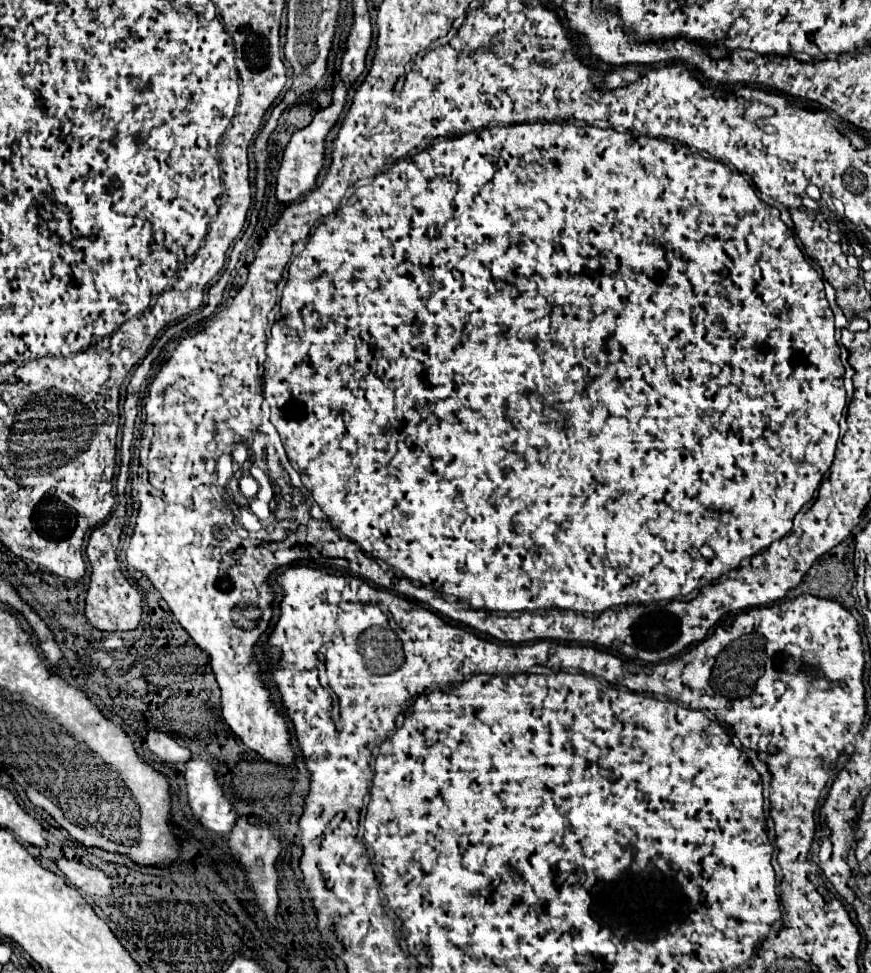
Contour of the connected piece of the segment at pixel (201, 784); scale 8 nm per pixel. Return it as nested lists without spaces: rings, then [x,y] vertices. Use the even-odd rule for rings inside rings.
[[[192,756],[186,764],[184,778],[188,806],[198,822],[218,836],[228,836],[236,824],[236,812],[224,798],[208,760],[202,756]]]

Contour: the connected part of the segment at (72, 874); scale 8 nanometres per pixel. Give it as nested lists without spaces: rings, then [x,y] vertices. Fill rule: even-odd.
[[[64,858],[56,860],[56,864],[76,888],[82,888],[84,894],[90,894],[90,896],[110,896],[112,894],[112,880],[102,870],[88,868],[80,862],[70,862]]]

